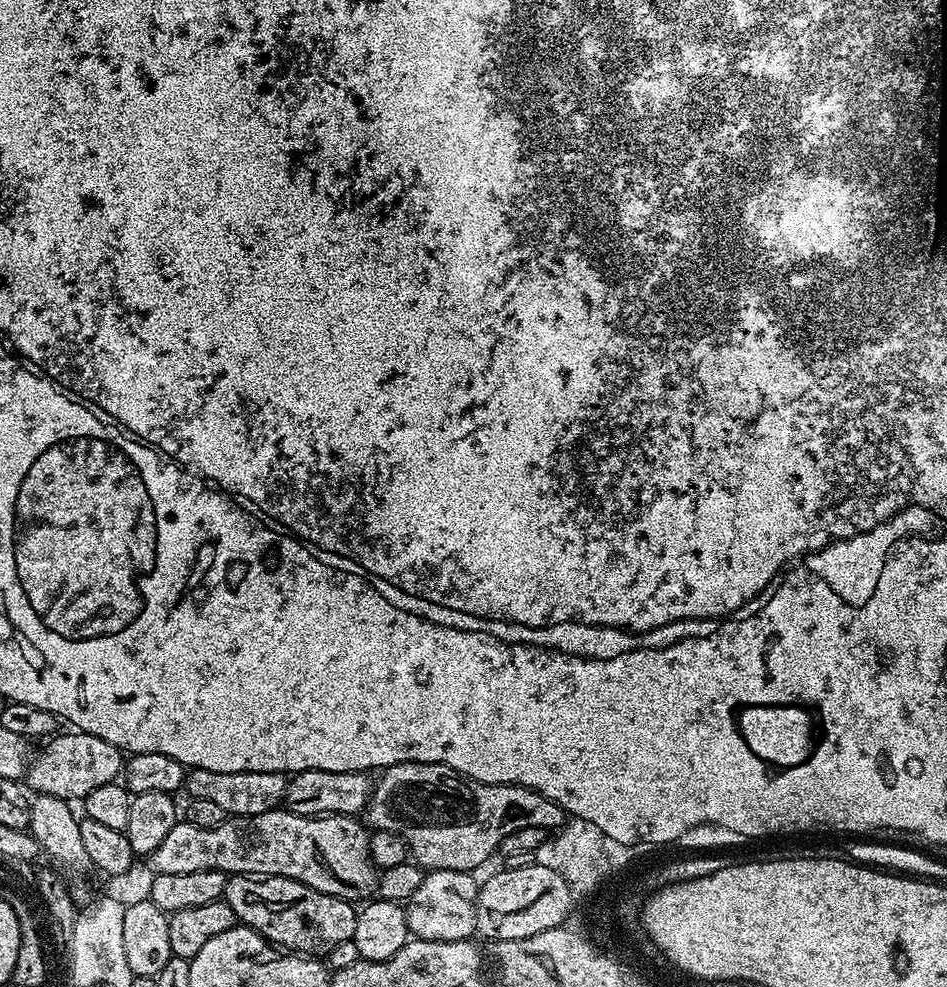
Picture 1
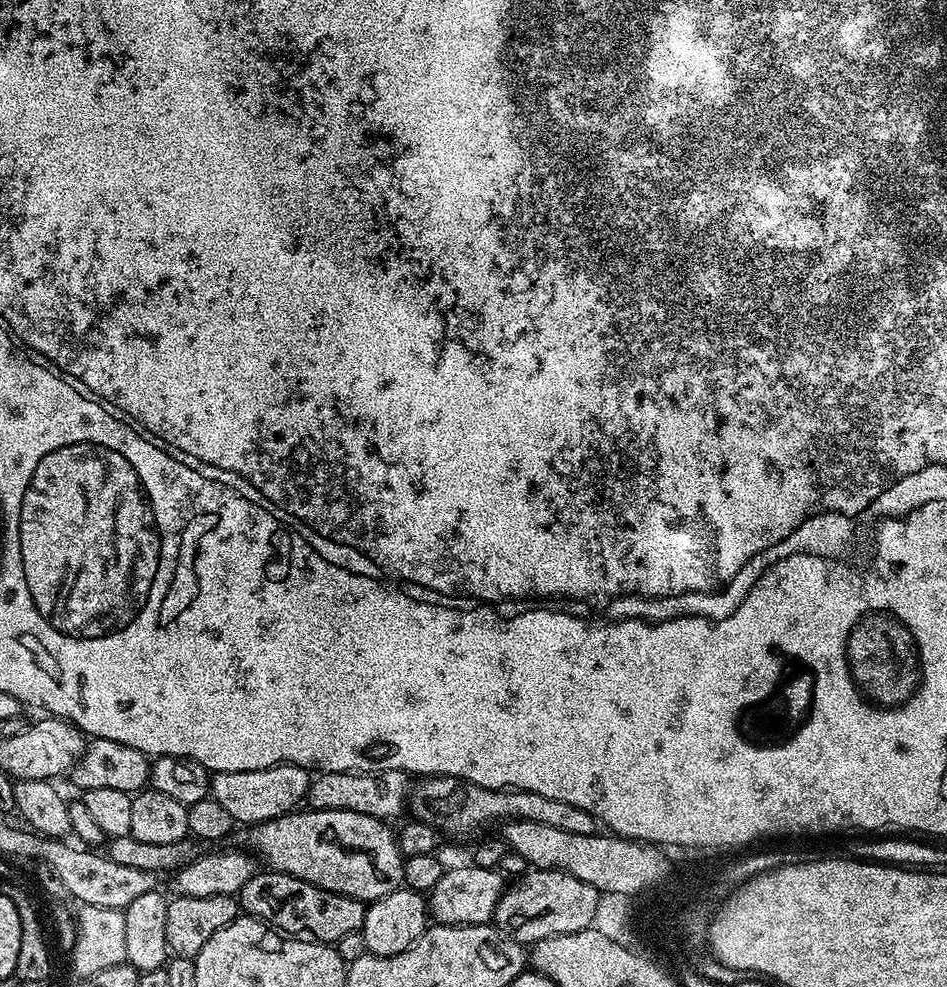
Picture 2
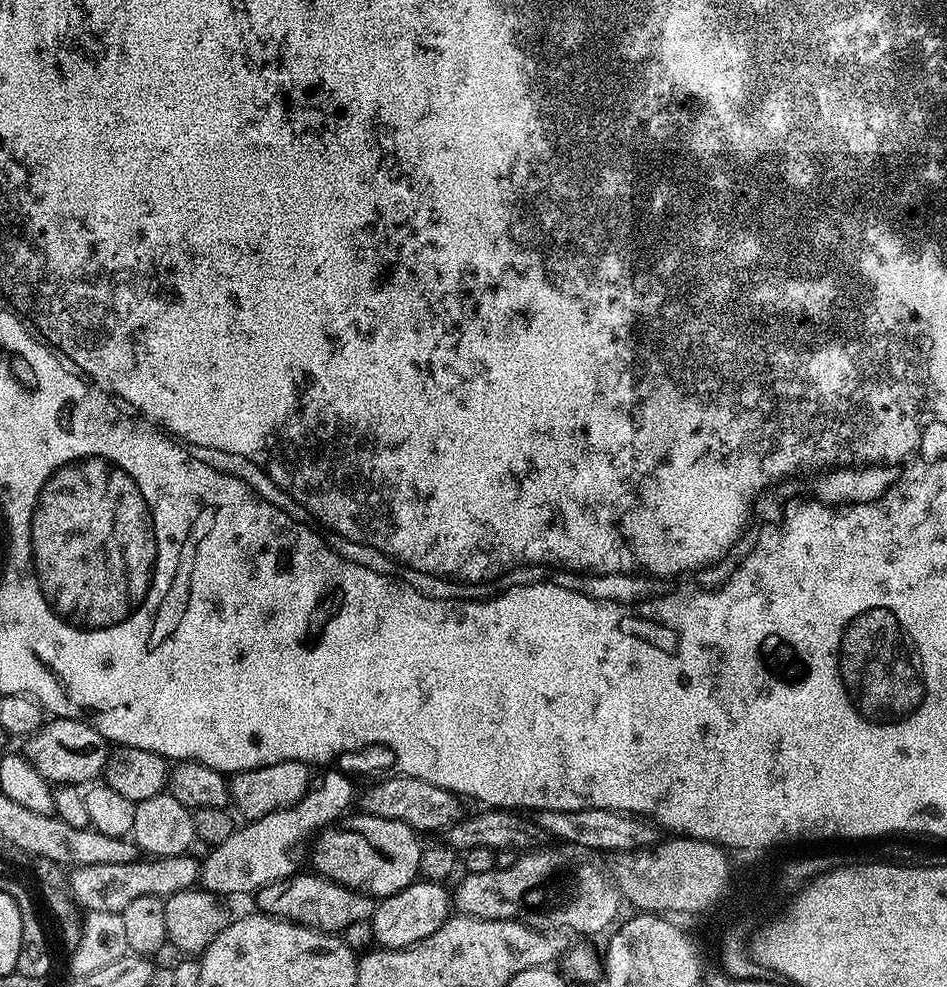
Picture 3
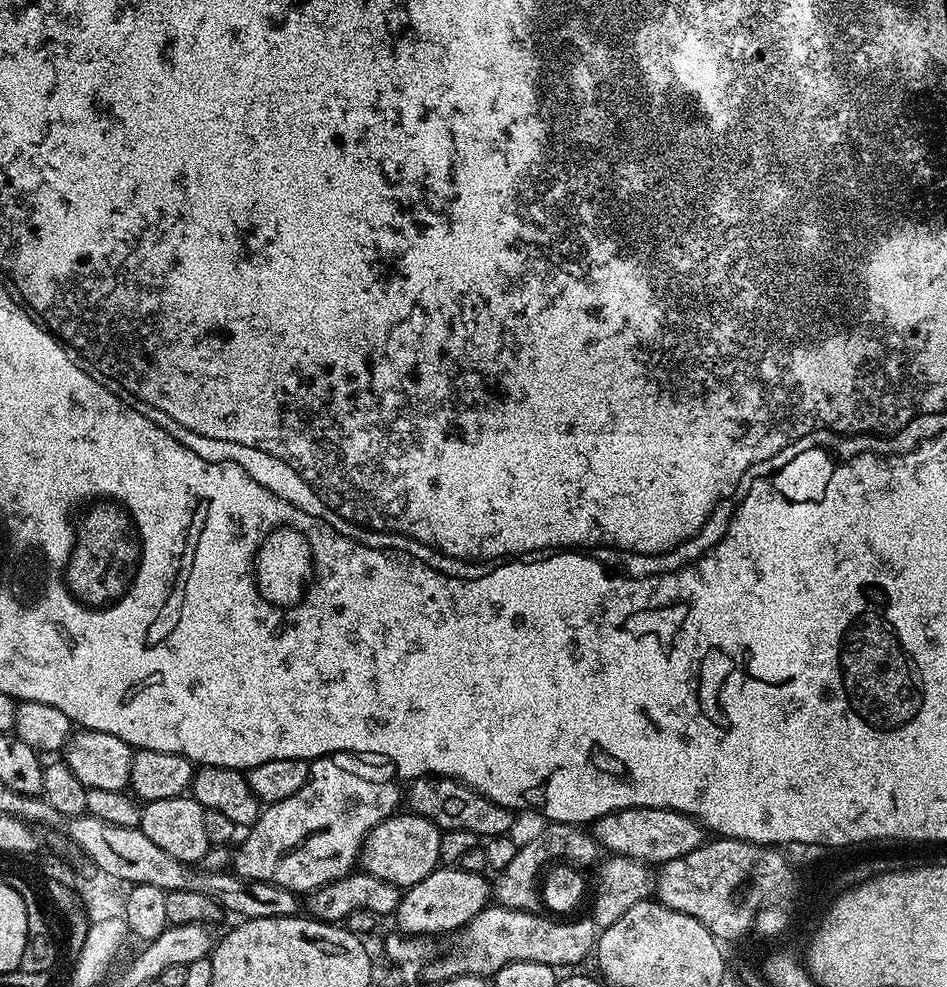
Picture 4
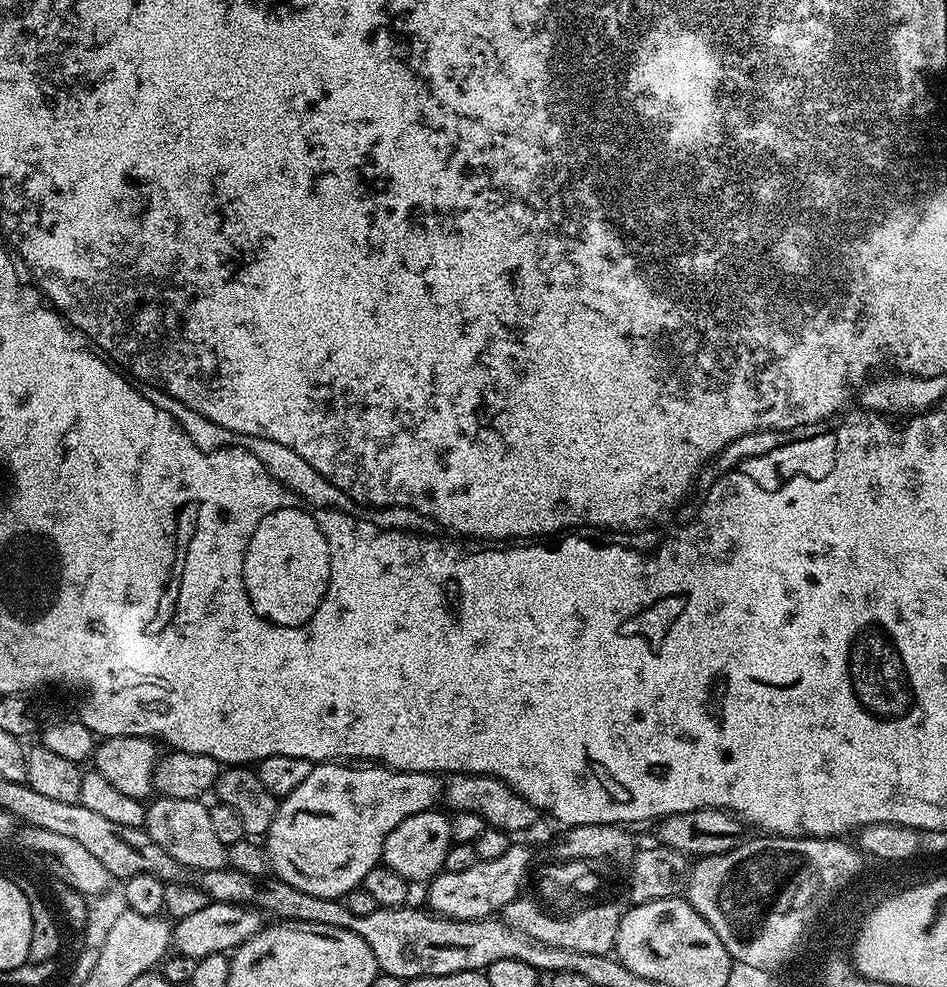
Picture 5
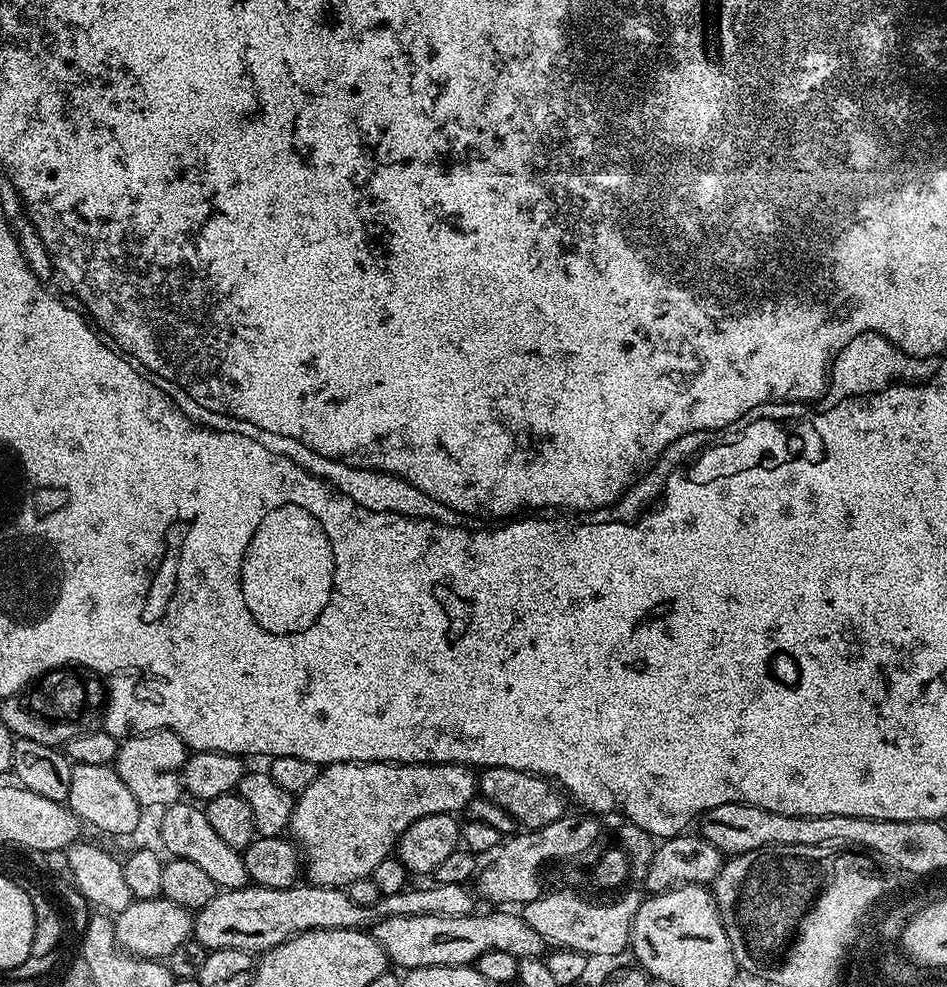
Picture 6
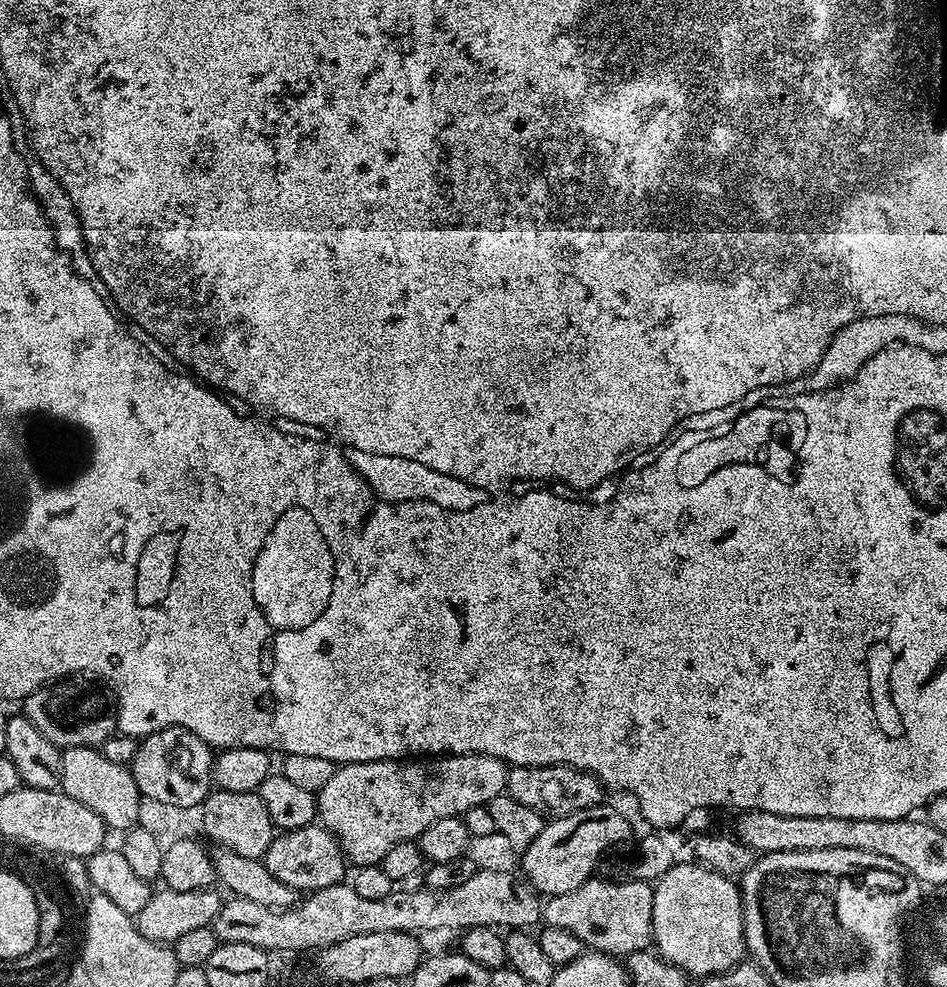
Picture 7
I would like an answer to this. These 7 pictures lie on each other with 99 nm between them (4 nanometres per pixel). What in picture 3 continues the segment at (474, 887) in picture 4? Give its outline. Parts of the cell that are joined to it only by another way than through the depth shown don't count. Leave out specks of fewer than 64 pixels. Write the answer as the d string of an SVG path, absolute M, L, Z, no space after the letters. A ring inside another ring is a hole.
M417 879L415 884L398 890L398 894L383 897L377 903L372 915L374 941L381 949L411 948L420 944L448 920L454 908L454 900L444 889L443 883L434 880Z

